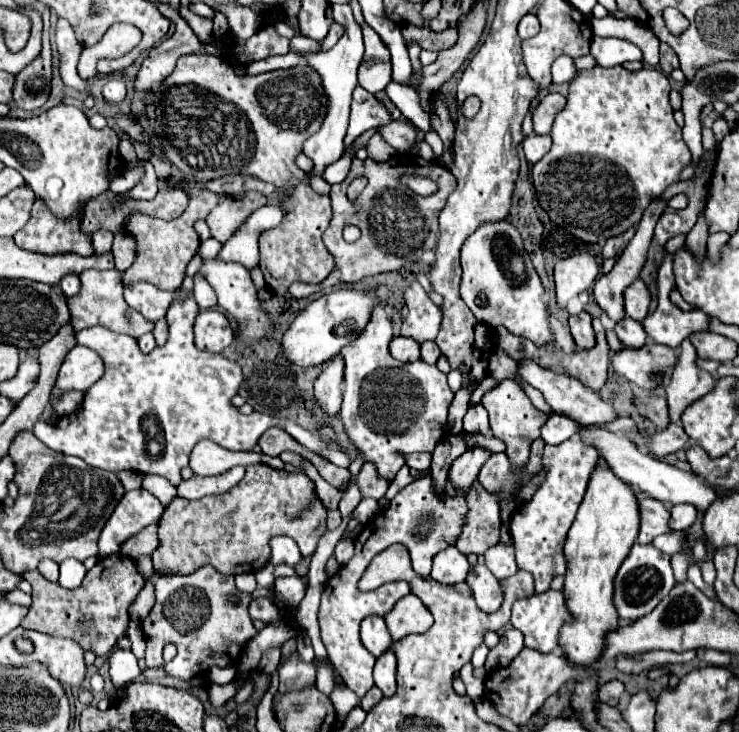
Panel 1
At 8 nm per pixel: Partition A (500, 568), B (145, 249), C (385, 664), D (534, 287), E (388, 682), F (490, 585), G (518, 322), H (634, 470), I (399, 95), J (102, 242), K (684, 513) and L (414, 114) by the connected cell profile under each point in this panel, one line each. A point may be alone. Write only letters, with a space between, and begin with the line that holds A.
A
B
C E
D G
F
H
I L
J
K

